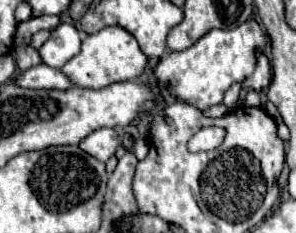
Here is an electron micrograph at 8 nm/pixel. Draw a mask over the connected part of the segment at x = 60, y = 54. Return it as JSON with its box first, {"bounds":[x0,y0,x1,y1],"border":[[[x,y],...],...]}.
{"bounds":[39,22,81,68],"border":[[[63,22],[51,30],[51,38],[39,48],[43,64],[51,68],[61,68],[69,58],[77,56],[81,50],[81,38],[71,22]]]}

